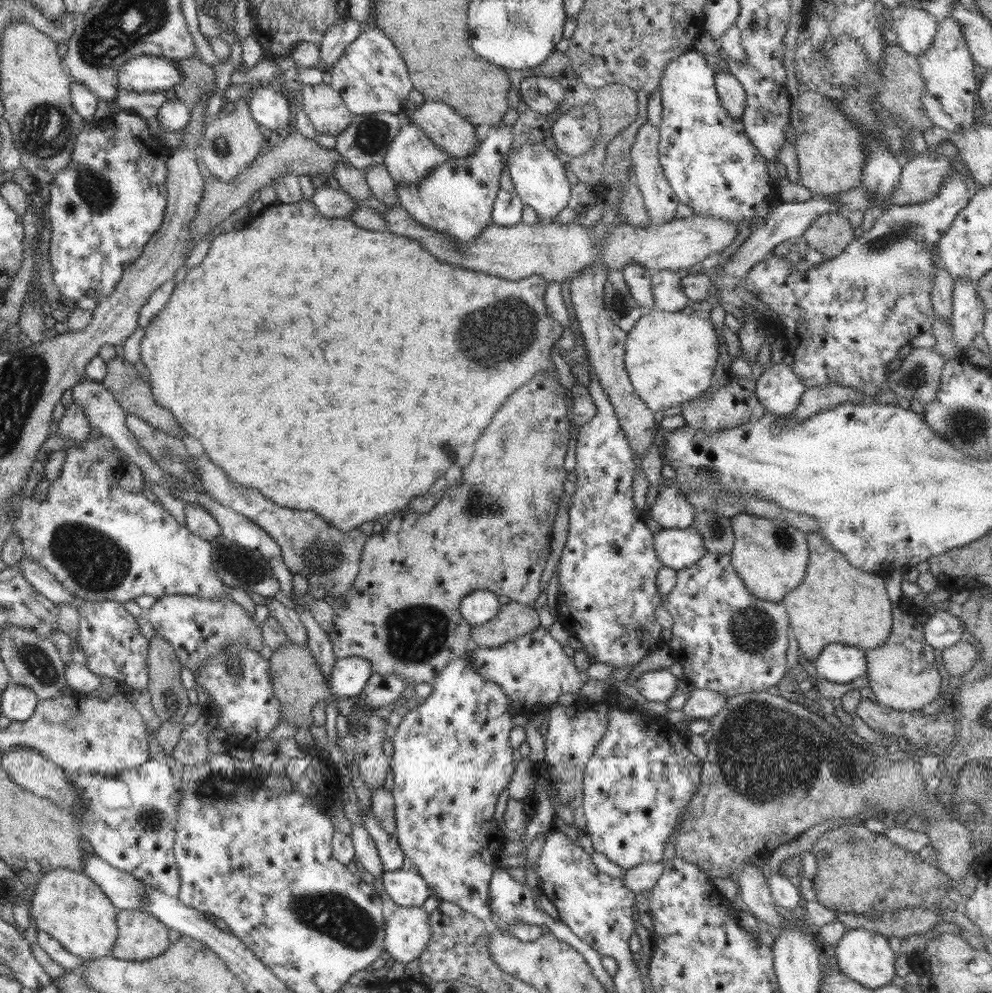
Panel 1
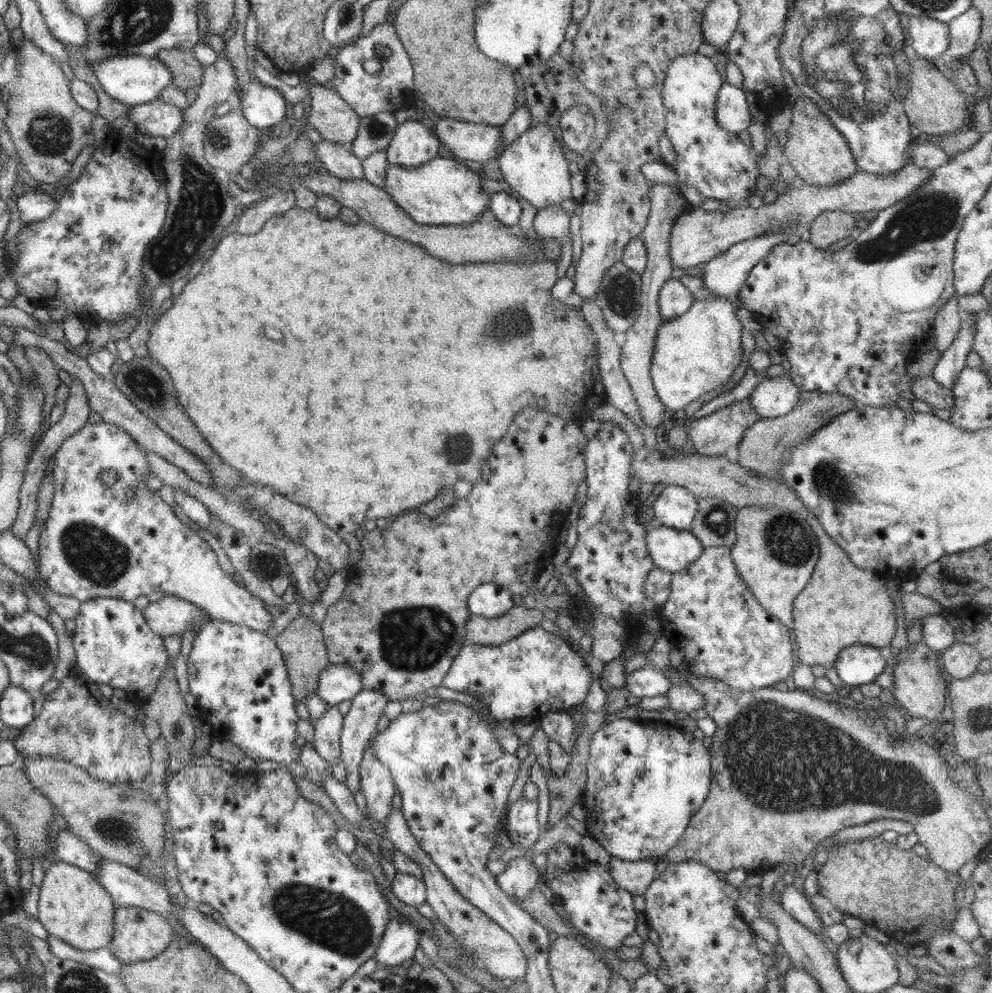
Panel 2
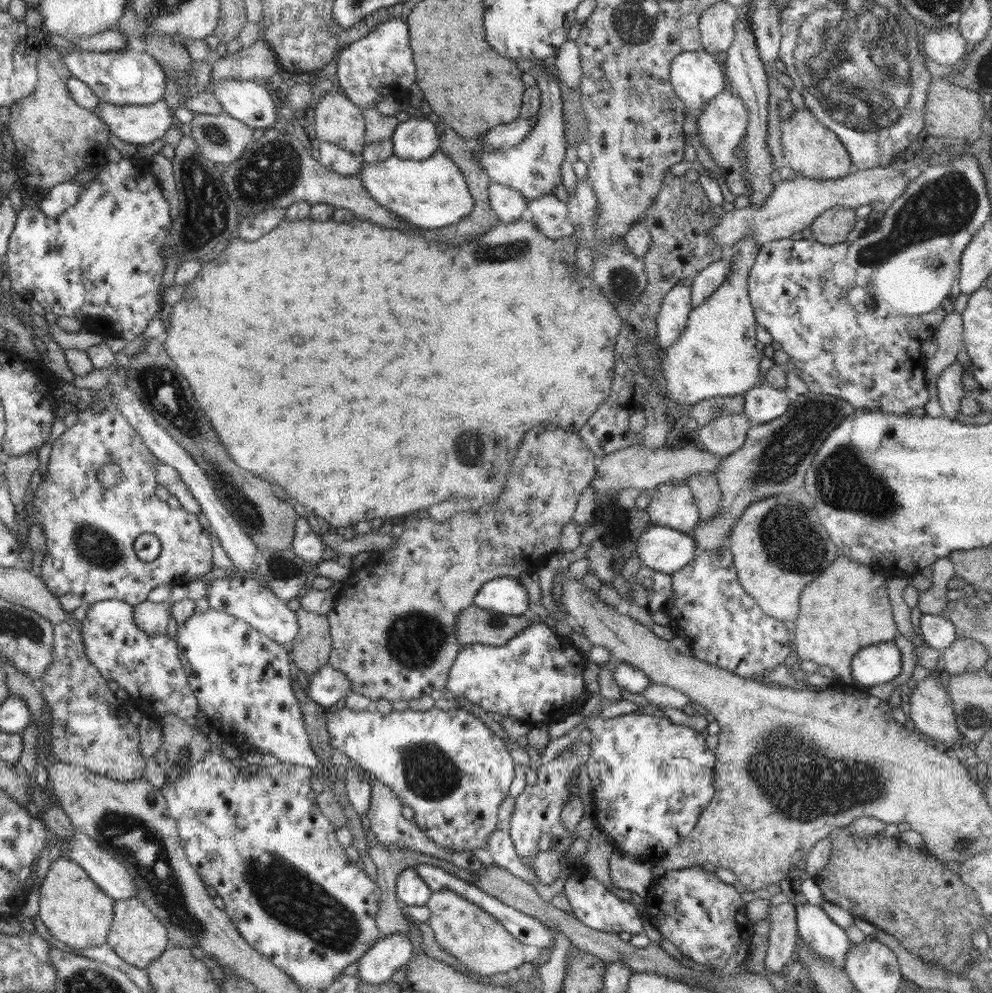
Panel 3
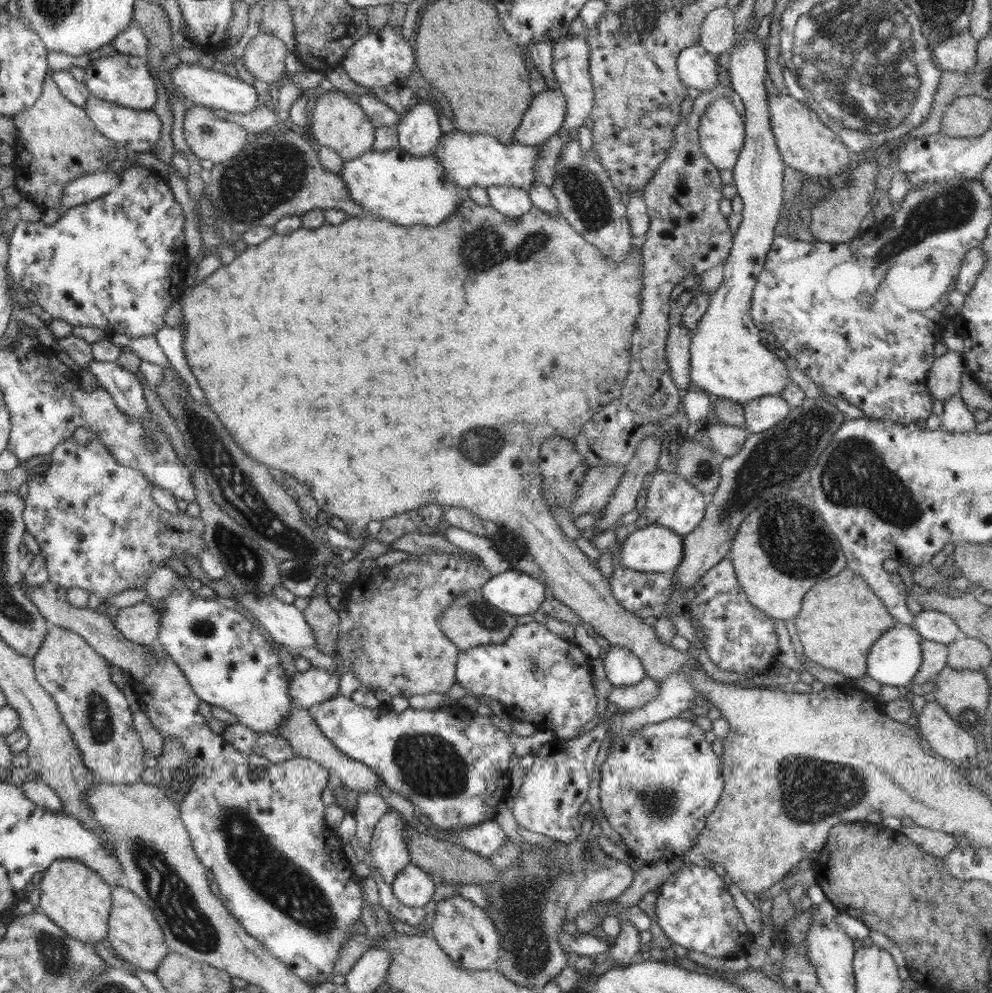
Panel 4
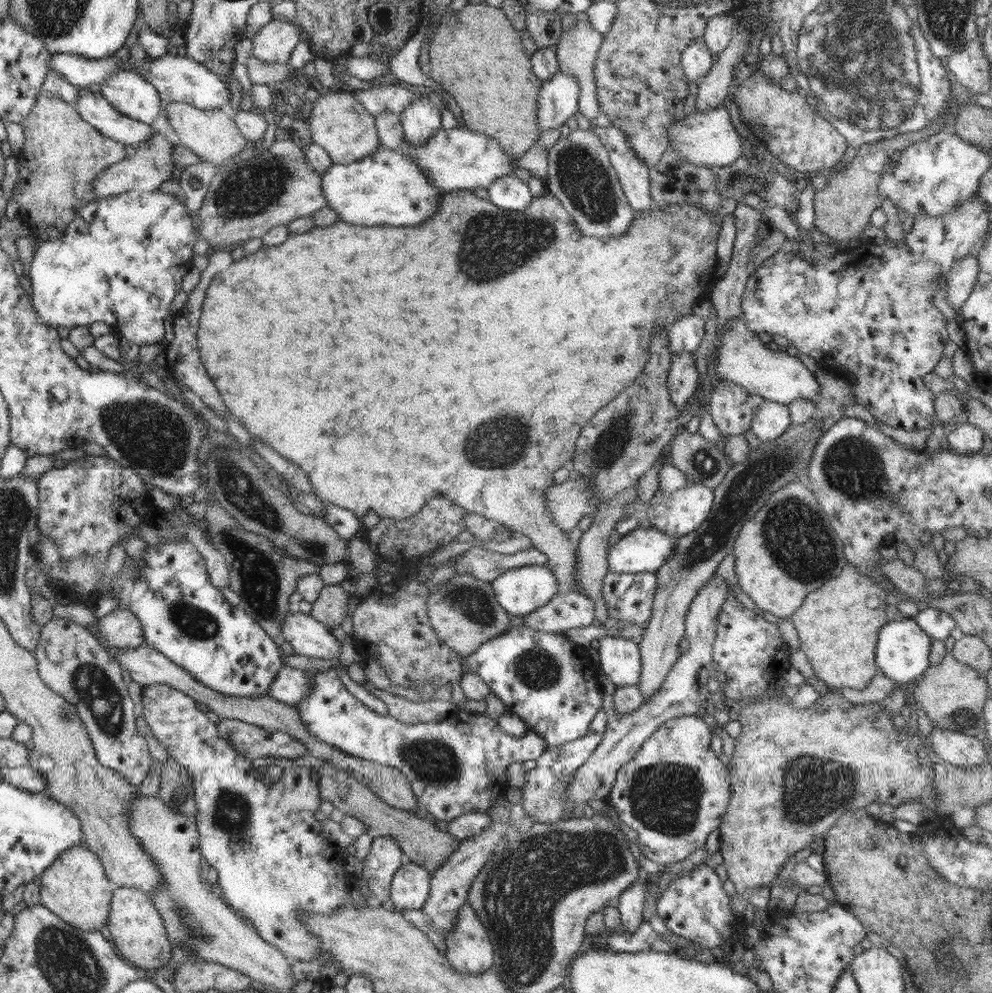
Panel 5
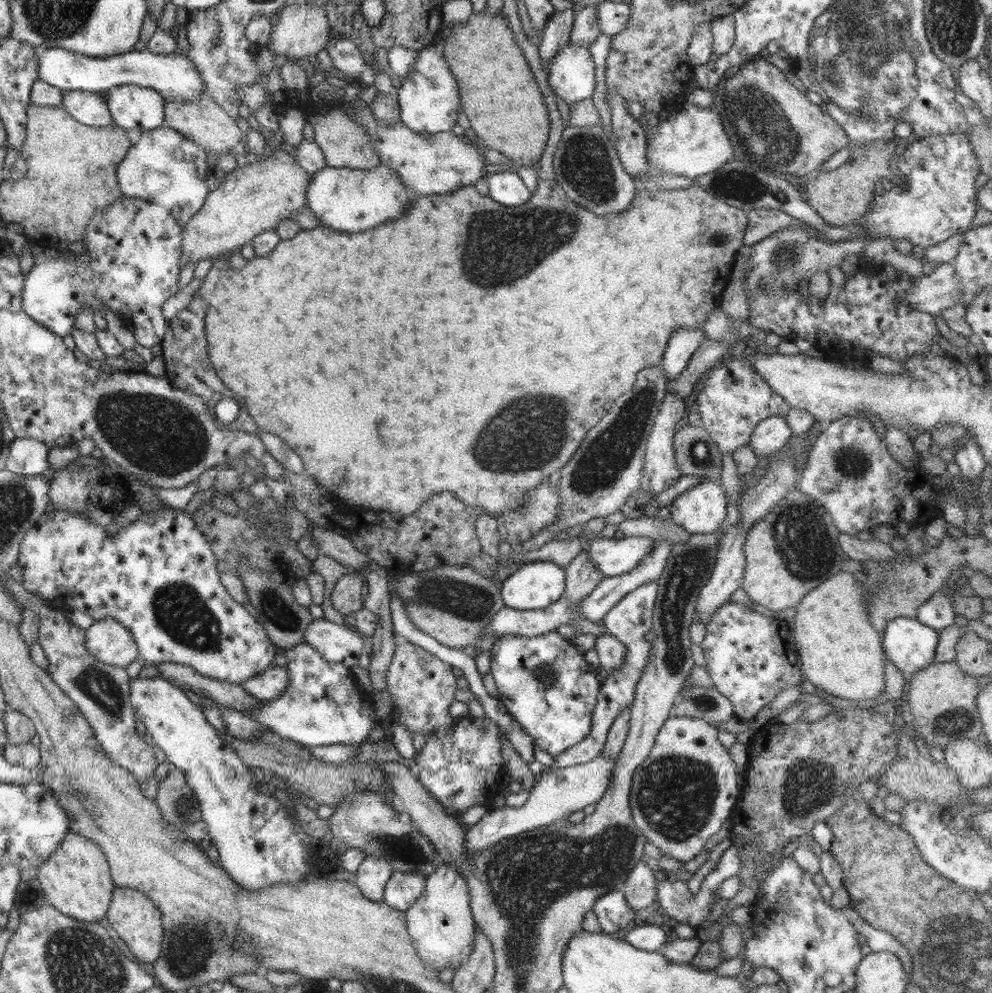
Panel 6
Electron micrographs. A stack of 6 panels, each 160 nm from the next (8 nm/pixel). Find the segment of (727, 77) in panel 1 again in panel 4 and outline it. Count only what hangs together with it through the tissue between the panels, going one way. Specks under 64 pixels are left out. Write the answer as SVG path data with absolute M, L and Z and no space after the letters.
M722 96L711 102L696 132L706 159L719 170L732 171L746 138L745 124L732 100Z

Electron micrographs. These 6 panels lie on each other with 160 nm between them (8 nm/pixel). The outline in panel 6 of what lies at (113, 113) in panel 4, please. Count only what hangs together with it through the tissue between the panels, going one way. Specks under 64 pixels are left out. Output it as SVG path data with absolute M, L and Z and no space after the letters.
M63 91L60 106L76 122L90 127L114 126L102 92Z

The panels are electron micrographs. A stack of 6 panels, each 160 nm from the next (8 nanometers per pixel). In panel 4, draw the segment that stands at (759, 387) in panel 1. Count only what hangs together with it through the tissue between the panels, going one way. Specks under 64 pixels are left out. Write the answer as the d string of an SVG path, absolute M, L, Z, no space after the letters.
M760 396L743 404L748 432L759 433L772 429L784 420L790 408L781 396Z

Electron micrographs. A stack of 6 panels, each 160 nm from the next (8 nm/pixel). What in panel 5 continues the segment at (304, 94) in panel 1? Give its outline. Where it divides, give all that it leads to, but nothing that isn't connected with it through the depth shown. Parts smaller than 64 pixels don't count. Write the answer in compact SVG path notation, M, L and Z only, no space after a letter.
M348 89L330 90L320 95L308 119L312 141L330 155L336 164L350 164L380 149L373 114L366 110L357 93Z

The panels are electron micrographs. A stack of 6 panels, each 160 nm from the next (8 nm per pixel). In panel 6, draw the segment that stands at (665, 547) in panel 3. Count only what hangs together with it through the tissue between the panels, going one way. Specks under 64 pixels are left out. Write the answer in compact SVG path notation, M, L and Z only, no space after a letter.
M646 537L600 538L587 542L589 557L605 577L620 576L636 568L652 552L655 542Z

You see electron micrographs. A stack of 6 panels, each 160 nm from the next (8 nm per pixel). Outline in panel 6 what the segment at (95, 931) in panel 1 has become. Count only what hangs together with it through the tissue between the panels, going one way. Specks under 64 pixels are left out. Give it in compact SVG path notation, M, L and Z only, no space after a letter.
M69 831L57 851L39 867L38 878L48 905L70 918L98 923L107 916L113 890L110 868L102 849L85 836Z

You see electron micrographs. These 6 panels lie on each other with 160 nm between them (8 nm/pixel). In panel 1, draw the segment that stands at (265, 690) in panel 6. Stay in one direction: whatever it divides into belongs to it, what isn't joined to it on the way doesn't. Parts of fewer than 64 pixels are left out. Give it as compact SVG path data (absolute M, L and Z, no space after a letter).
M358 656L342 658L334 663L328 684L336 698L350 698L361 694L372 673L368 660Z

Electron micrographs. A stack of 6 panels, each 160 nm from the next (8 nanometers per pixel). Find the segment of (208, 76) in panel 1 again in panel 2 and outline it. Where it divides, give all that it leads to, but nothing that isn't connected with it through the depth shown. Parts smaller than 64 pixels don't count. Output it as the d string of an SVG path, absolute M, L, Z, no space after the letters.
M193 49L161 50L155 57L170 69L173 78L171 84L176 88L185 91L188 88L196 88L198 85L204 84L206 70L198 62Z

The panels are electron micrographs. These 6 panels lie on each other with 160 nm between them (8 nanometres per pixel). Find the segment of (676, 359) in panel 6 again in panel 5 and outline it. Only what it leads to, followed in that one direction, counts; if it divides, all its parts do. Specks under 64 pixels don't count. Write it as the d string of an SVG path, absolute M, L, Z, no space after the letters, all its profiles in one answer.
M692 313L681 316L669 325L666 333L672 355L693 354L704 338L704 323L705 320L701 316Z

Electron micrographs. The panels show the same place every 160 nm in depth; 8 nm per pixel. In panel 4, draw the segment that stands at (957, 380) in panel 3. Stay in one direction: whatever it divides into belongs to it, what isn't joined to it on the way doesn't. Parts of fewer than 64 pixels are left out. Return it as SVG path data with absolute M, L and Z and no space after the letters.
M958 396L947 398L943 402L941 428L946 432L965 433L975 430L976 420L964 401Z

